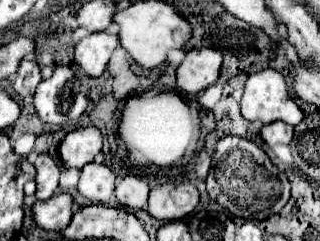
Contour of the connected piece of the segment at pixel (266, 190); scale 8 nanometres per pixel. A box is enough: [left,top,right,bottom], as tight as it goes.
[205,136,291,222]

